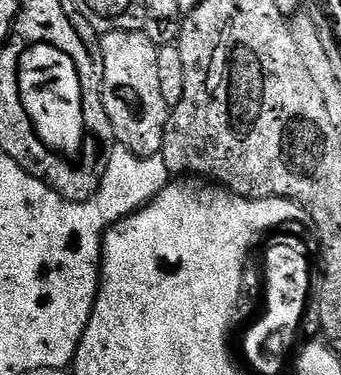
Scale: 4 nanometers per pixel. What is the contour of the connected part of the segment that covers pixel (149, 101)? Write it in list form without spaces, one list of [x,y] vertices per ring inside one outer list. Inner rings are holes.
[[[109,30],[99,39],[100,61],[104,63],[102,93],[106,116],[112,125],[113,139],[134,152],[139,158],[151,158],[164,149],[164,129],[168,123],[170,102],[164,99],[164,82],[160,79],[161,51],[143,32],[138,30]]]

